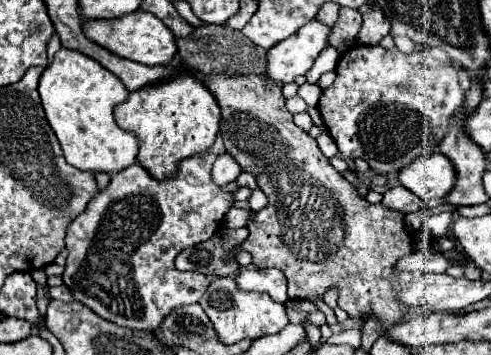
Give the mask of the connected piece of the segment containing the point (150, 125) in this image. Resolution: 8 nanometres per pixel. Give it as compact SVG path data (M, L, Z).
M177 71L167 81L143 85L115 107L115 121L121 129L129 129L139 137L137 161L155 177L171 177L181 159L207 151L219 131L221 111L217 99L199 77L189 71Z

